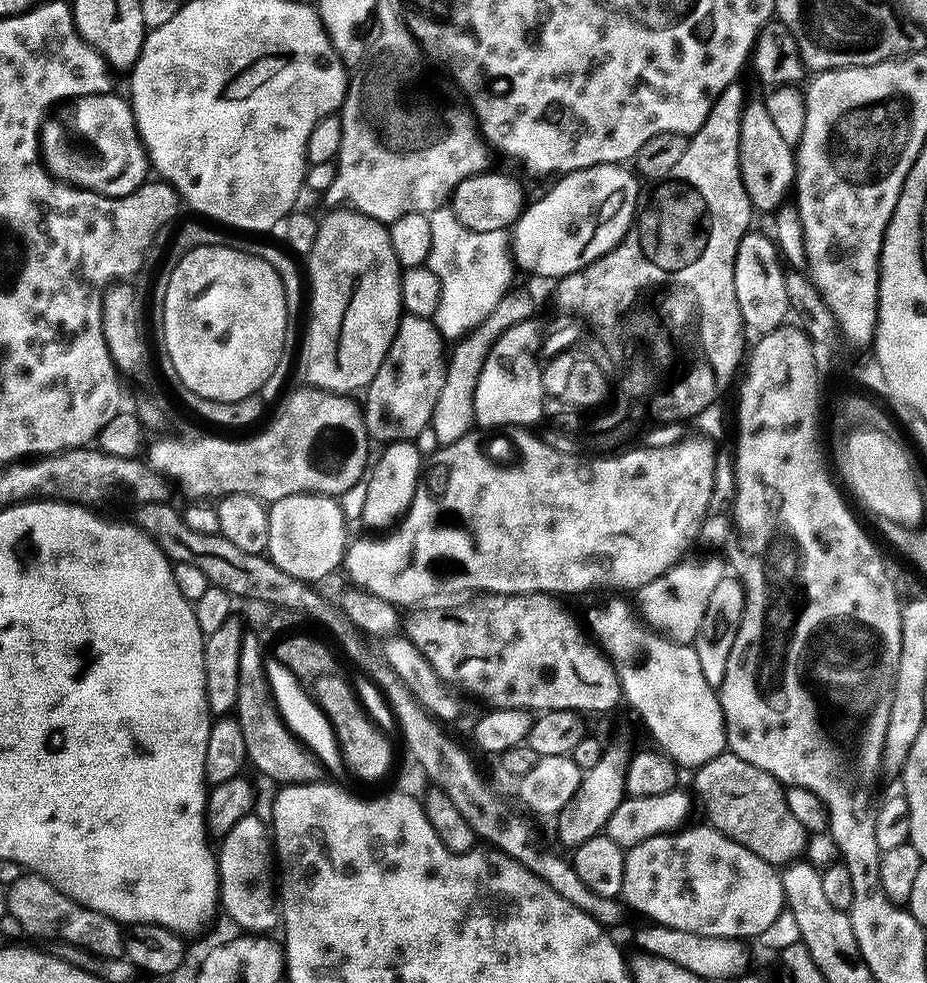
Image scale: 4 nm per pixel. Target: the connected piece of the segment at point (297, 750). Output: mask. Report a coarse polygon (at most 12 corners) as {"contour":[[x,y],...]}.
{"contour":[[252,630],[234,709],[247,763],[277,785],[321,779],[322,763],[281,720]]}

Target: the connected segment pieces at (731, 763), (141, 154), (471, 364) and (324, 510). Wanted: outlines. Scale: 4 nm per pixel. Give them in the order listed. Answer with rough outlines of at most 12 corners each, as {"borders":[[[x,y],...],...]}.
{"borders":[[[721,754],[695,769],[707,823],[773,866],[809,833],[766,770]],[[82,96],[42,129],[57,179],[128,196],[150,161],[131,103]],[[518,287],[453,348],[431,426],[441,447],[475,423],[474,390],[493,343],[536,313]],[[339,499],[271,501],[266,555],[295,580],[341,567]]]}

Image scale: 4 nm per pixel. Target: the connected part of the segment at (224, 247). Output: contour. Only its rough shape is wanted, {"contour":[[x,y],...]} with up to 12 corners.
{"contour":[[229,244],[170,268],[164,348],[234,402],[284,360],[286,290]]}

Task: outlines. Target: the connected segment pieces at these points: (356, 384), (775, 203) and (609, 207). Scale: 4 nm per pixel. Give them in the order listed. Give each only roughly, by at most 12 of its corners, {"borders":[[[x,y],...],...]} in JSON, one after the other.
{"borders":[[[320,220],[304,380],[367,389],[400,325],[388,228]],[[763,99],[744,105],[740,177],[757,213],[796,182],[793,145]],[[619,164],[565,172],[510,232],[515,267],[574,274],[628,233]]]}

